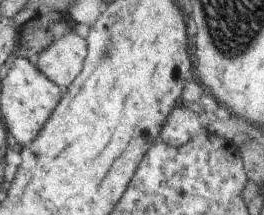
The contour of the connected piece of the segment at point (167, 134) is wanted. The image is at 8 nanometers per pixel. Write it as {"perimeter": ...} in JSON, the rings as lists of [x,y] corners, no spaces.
{"perimeter":[[[186,106],[175,107],[166,117],[158,132],[158,140],[170,147],[178,147],[185,144],[191,137],[205,132],[207,116],[201,116],[189,111]]]}

